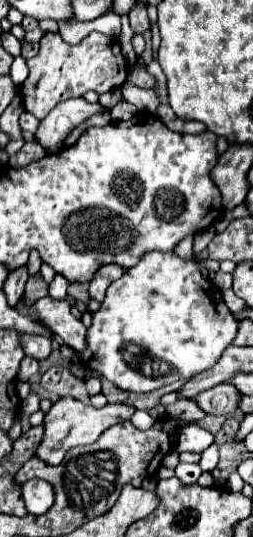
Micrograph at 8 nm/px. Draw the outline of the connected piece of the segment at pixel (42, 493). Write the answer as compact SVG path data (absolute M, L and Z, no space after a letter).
M30 479L22 483L20 493L22 493L22 501L26 503L28 513L32 515L46 513L54 503L54 489L44 479Z

